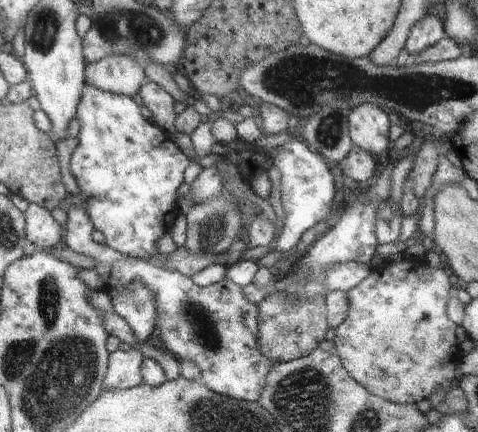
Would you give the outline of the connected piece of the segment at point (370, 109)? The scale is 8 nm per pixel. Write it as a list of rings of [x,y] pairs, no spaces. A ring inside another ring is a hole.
[[[369,103],[356,106],[350,109],[348,119],[353,145],[370,156],[382,155],[391,148],[389,118],[378,106]]]

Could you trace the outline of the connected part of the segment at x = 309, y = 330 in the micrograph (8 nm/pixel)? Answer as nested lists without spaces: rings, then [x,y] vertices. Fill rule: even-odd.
[[[274,288],[273,292],[261,302],[255,304],[258,311],[255,335],[262,346],[262,352],[273,363],[286,362],[314,351],[325,339],[328,324],[326,320],[325,296],[316,296],[314,300],[304,300],[300,304],[286,302],[282,291]]]

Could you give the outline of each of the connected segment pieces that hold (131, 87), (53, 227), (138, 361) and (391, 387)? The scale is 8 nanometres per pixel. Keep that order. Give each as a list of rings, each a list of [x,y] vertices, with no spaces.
[[[106,56],[85,66],[86,85],[104,92],[134,96],[146,82],[145,71],[130,56]]]
[[[35,203],[23,205],[25,216],[25,236],[27,243],[36,245],[38,249],[53,249],[61,246],[64,241],[65,229],[54,220],[50,211]]]
[[[136,346],[126,351],[110,353],[103,390],[128,390],[140,386],[142,384],[140,368],[143,360],[144,356]]]
[[[422,257],[402,258],[398,261],[386,258],[377,267],[372,267],[358,286],[346,292],[348,316],[335,328],[333,342],[336,344],[336,352],[350,377],[370,394],[399,404],[417,404],[420,400],[427,400],[442,386],[449,388],[448,392],[453,390],[459,377],[456,365],[460,349],[456,338],[459,326],[447,314],[450,288],[450,279],[444,268],[431,268]]]

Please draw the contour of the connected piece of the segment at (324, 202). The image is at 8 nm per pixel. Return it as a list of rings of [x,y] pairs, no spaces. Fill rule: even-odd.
[[[295,138],[280,146],[280,151],[272,162],[280,173],[281,202],[286,219],[282,220],[271,250],[284,253],[294,248],[303,234],[330,212],[336,188],[328,162]]]

